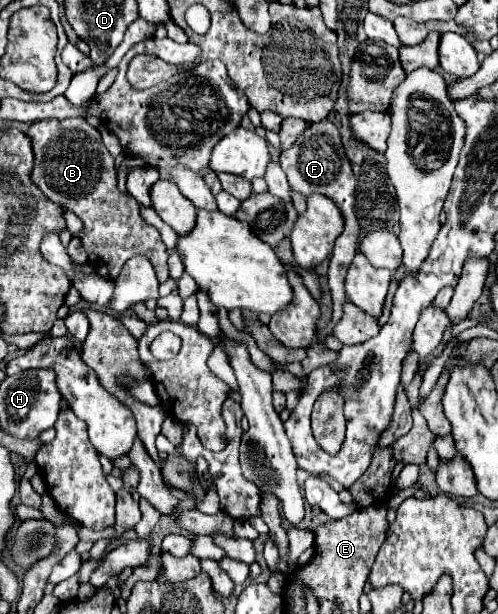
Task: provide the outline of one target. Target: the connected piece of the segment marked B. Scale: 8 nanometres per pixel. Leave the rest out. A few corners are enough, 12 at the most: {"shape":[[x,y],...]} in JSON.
{"shape":[[83,118],[39,122],[33,182],[83,222],[93,270],[133,256],[169,278],[167,246],[117,190],[113,156]]}

